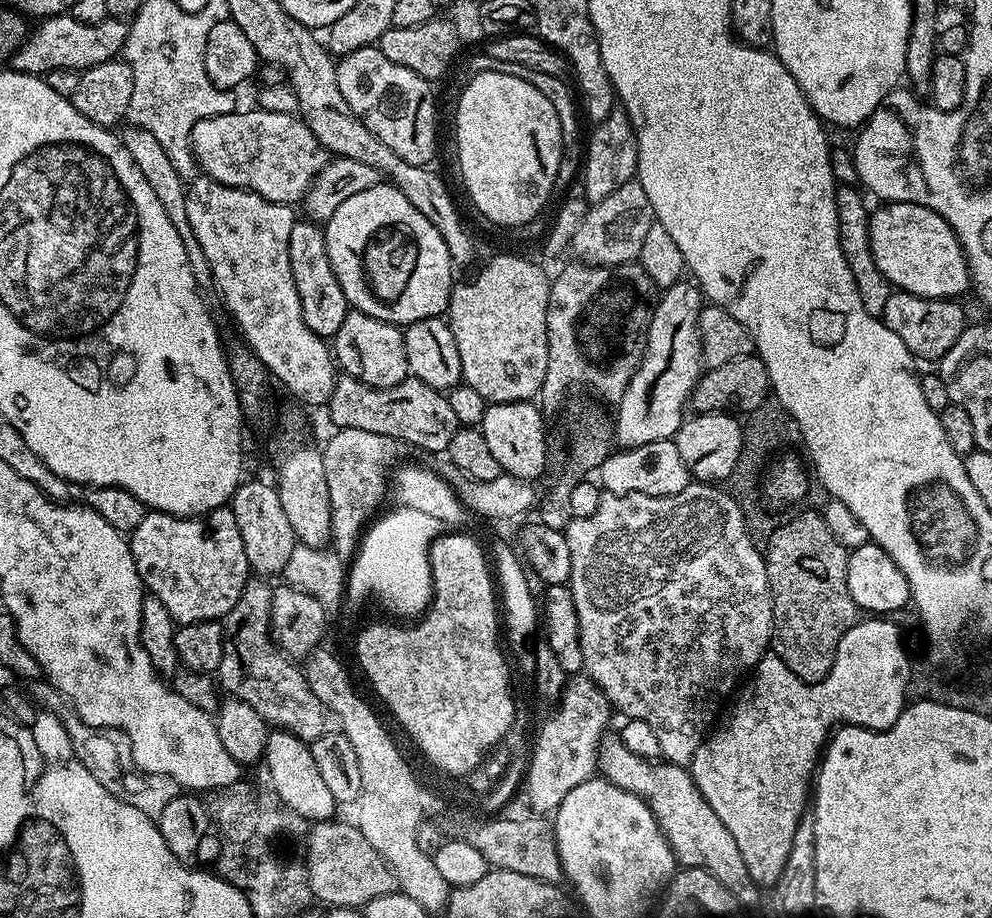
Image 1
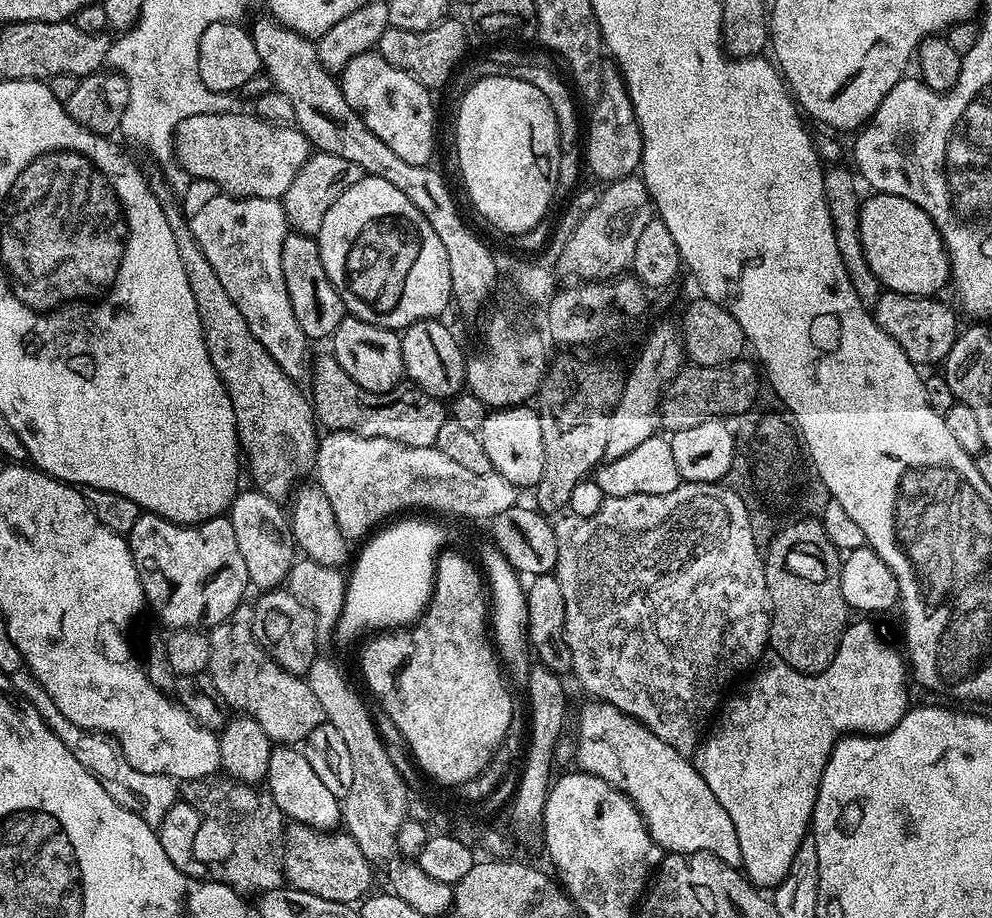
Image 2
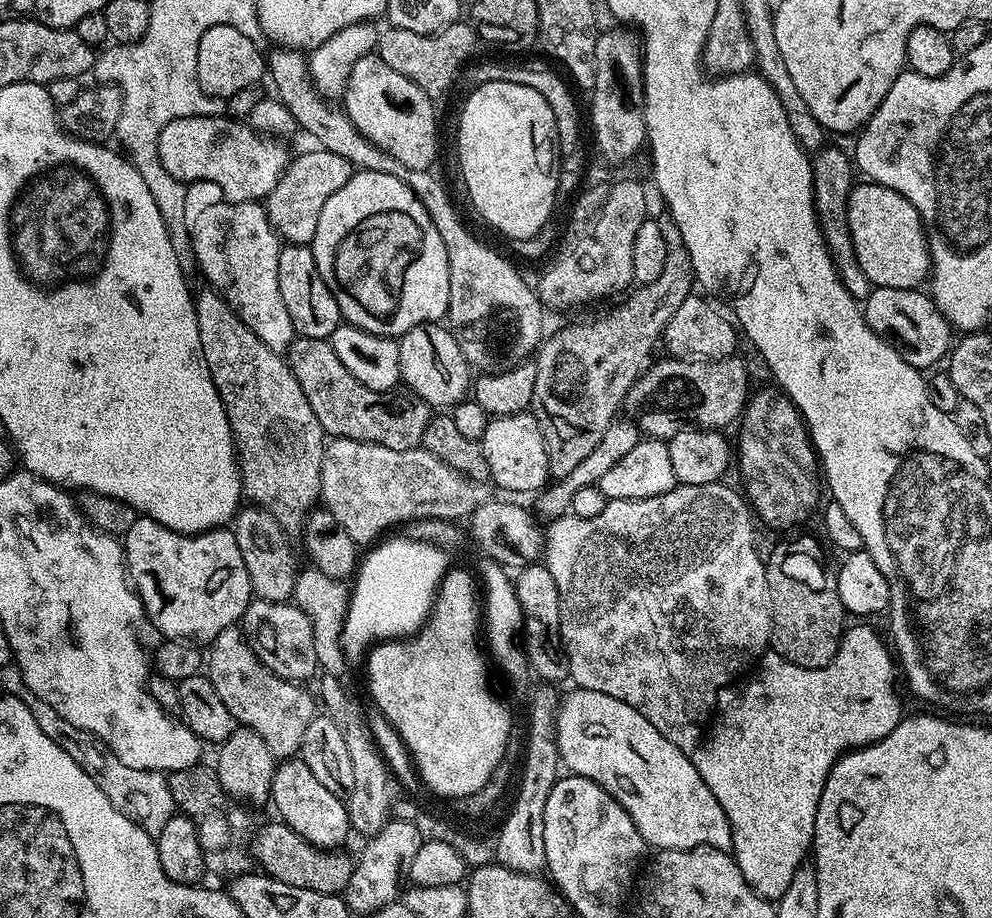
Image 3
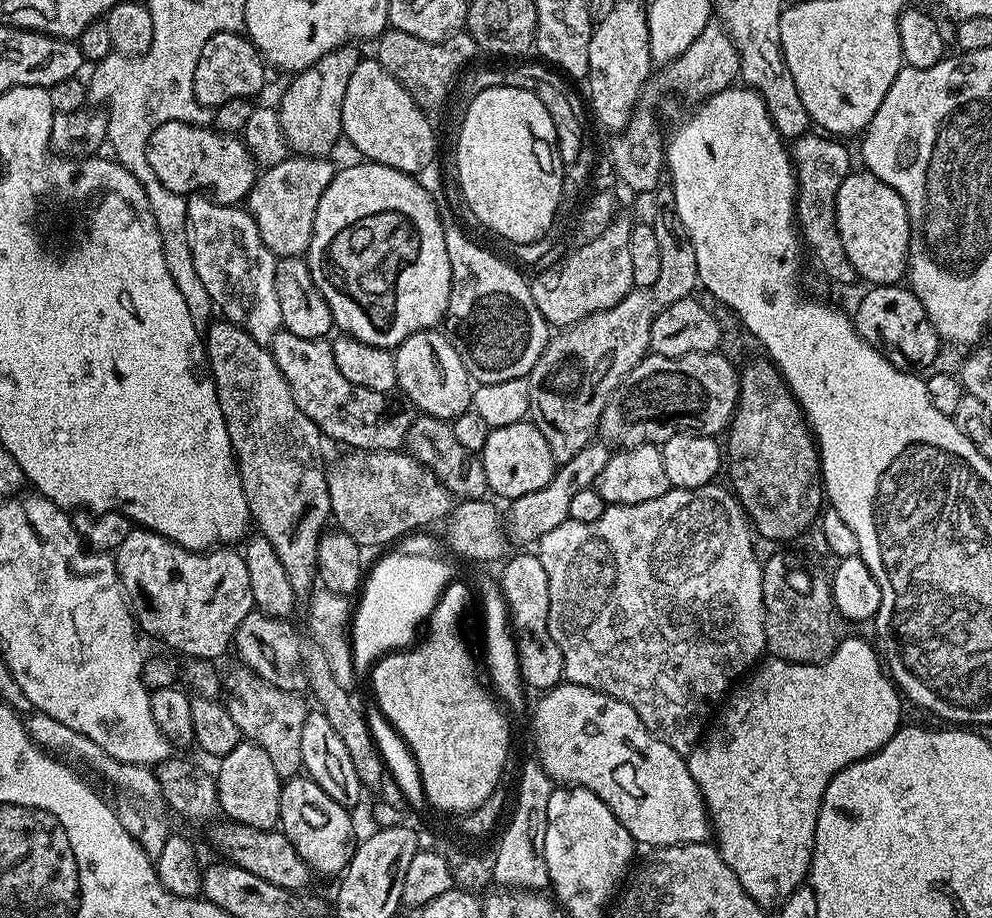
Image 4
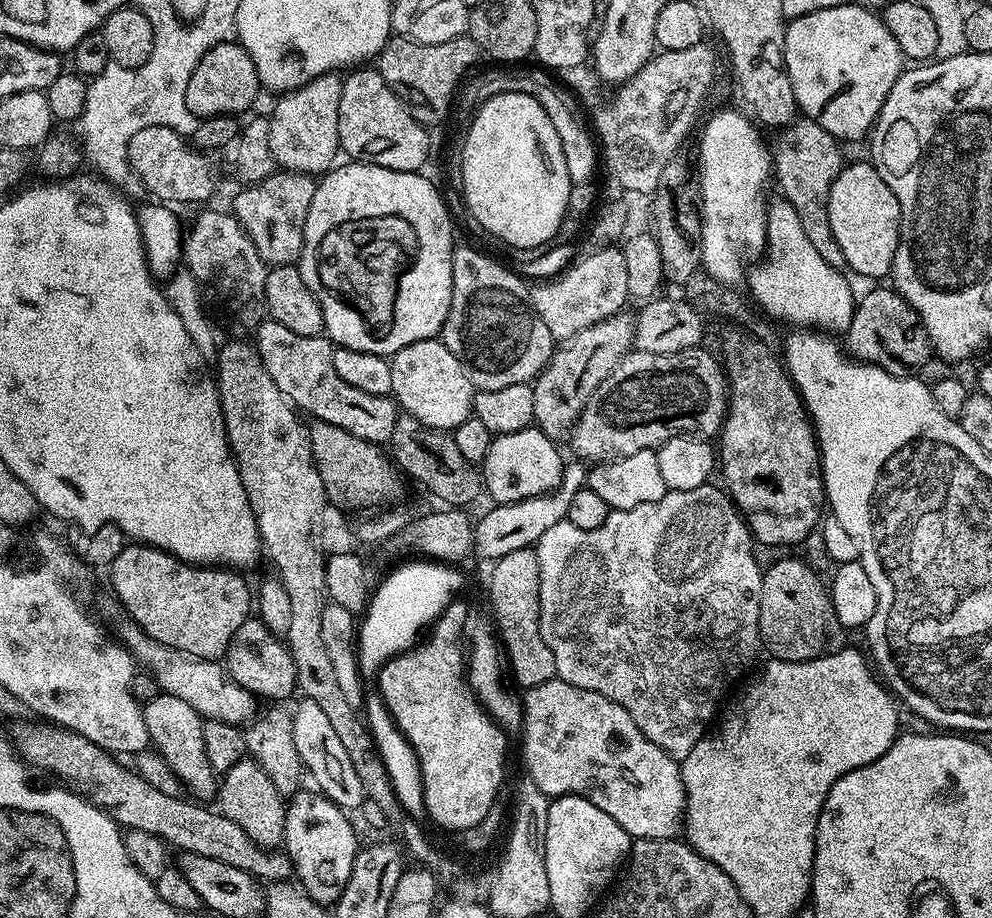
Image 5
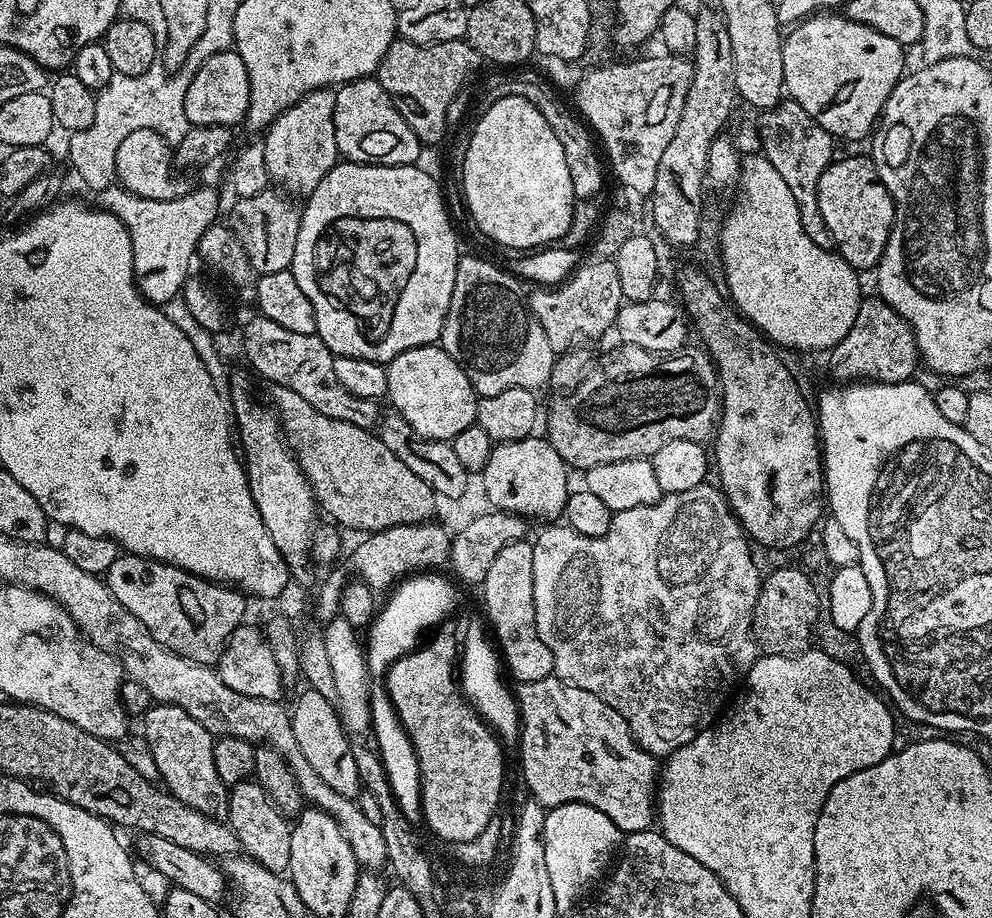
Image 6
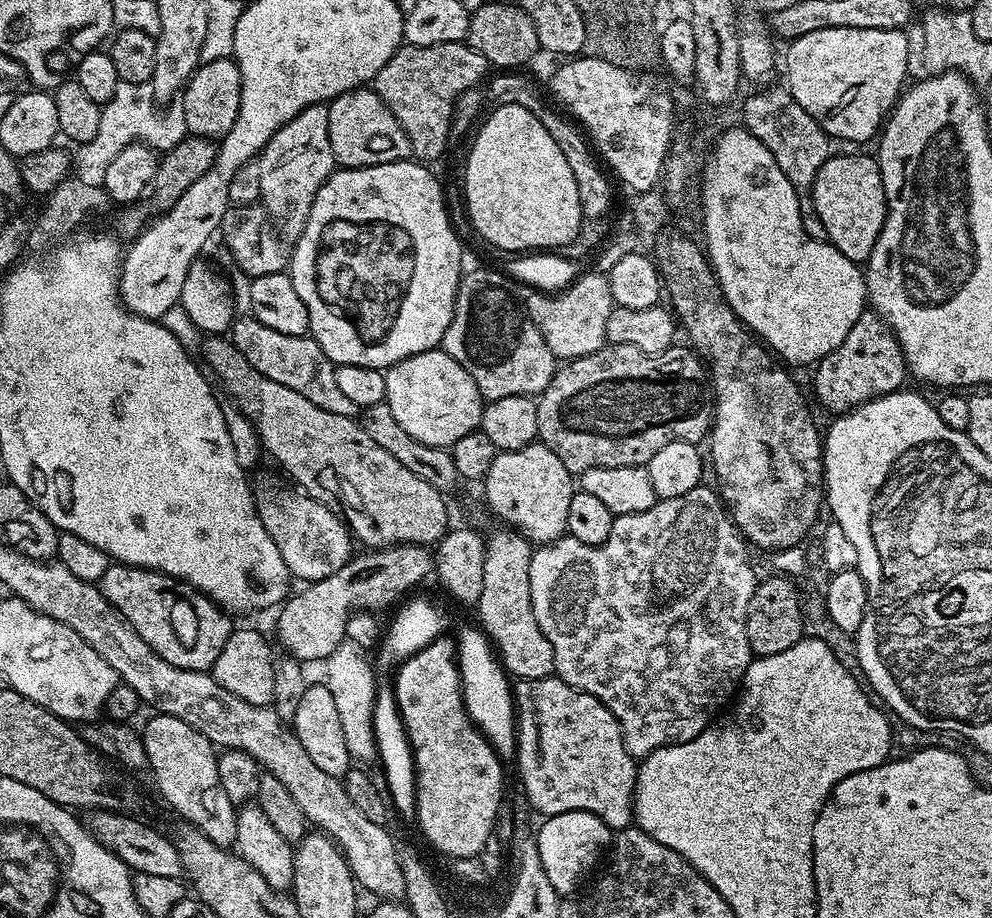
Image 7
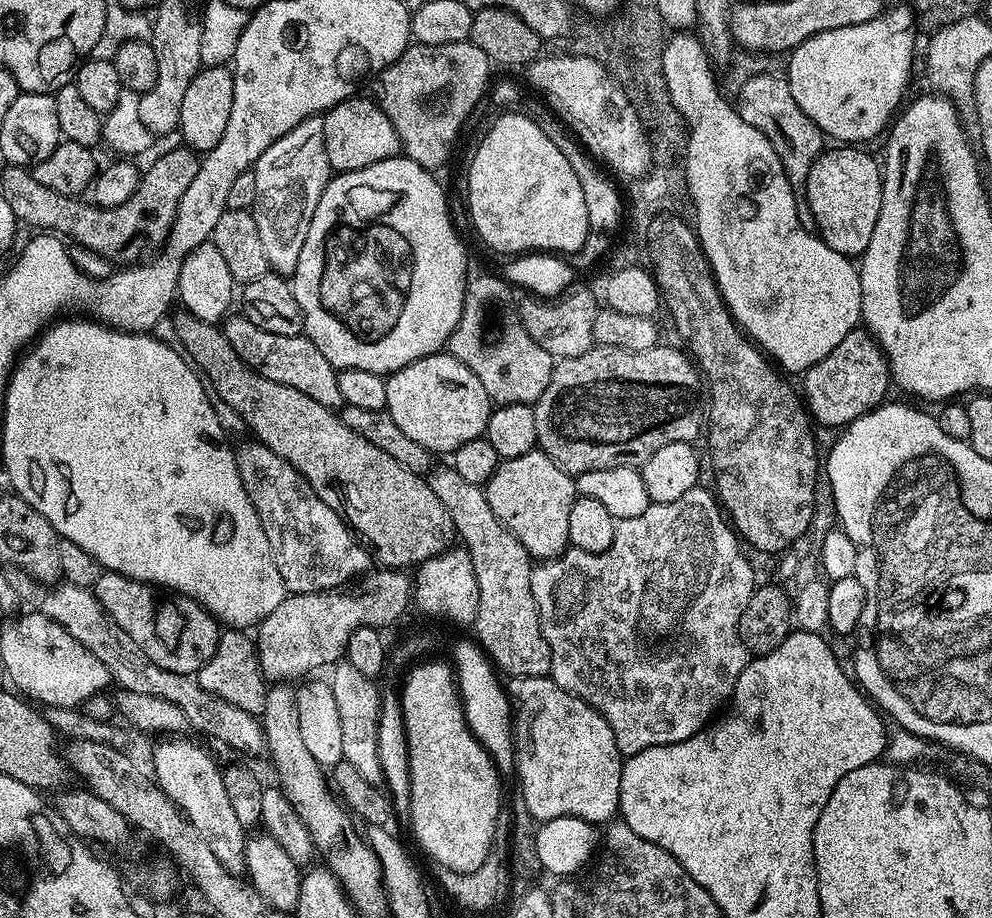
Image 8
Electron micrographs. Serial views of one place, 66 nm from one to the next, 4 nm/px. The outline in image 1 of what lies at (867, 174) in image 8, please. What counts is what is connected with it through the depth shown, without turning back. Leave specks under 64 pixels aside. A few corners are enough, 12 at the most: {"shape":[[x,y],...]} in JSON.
{"shape":[[914,202],[868,217],[893,289],[951,300],[969,291],[954,230]]}

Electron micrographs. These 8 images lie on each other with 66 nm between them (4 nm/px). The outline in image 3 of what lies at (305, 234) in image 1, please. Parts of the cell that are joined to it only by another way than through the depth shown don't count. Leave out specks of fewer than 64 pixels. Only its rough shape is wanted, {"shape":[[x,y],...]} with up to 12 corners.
{"shape":[[285,243],[278,290],[300,336],[328,340],[342,317],[307,244]]}

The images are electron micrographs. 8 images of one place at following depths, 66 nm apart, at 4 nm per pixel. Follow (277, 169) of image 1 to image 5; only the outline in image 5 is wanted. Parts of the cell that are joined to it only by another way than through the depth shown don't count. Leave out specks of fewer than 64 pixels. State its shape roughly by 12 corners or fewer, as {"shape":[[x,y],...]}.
{"shape":[[166,126],[128,143],[147,195],[173,205],[211,198],[201,149]]}

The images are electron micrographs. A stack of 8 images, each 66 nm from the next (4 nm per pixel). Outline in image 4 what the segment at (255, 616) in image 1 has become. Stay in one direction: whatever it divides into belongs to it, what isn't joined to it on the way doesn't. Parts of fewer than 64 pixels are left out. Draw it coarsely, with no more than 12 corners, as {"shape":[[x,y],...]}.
{"shape":[[235,666],[222,680],[230,718],[281,778],[302,768],[304,696]]}

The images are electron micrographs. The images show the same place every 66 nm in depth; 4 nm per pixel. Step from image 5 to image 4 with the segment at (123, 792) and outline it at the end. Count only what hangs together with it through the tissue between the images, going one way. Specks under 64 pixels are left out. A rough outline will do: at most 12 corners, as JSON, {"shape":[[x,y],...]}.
{"shape":[[213,823],[227,863],[304,890],[310,870],[283,831]]}

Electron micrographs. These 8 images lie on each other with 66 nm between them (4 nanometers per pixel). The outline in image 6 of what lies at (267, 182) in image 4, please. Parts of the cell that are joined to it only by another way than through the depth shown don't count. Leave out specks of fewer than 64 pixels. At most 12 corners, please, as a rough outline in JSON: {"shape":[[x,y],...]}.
{"shape":[[279,191],[231,201],[253,273],[287,272],[301,209]]}

